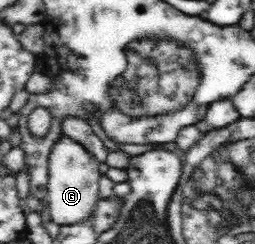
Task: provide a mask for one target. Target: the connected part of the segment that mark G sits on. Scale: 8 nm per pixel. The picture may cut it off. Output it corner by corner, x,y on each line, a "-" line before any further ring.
63,135
53,145
48,161
48,182
44,201
49,205
53,223
73,227
88,221
95,213
99,198
100,163
82,146

